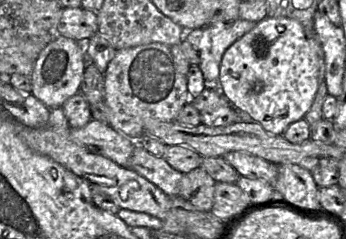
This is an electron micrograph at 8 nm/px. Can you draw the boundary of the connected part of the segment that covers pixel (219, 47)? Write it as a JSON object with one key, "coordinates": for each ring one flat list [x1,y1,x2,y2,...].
{"coordinates":[[239,18,232,22,217,22,185,32,185,40,199,52,198,66,208,87,218,87,220,64,225,51,256,24]]}

